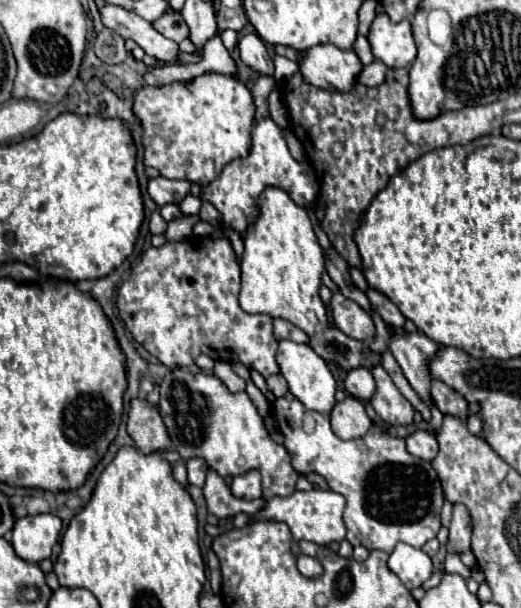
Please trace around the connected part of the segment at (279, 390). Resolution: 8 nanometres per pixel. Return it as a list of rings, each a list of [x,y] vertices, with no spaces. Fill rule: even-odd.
[[[271,375],[267,377],[267,389],[277,395],[277,397],[283,397],[287,393],[287,383],[283,379],[283,375]]]

